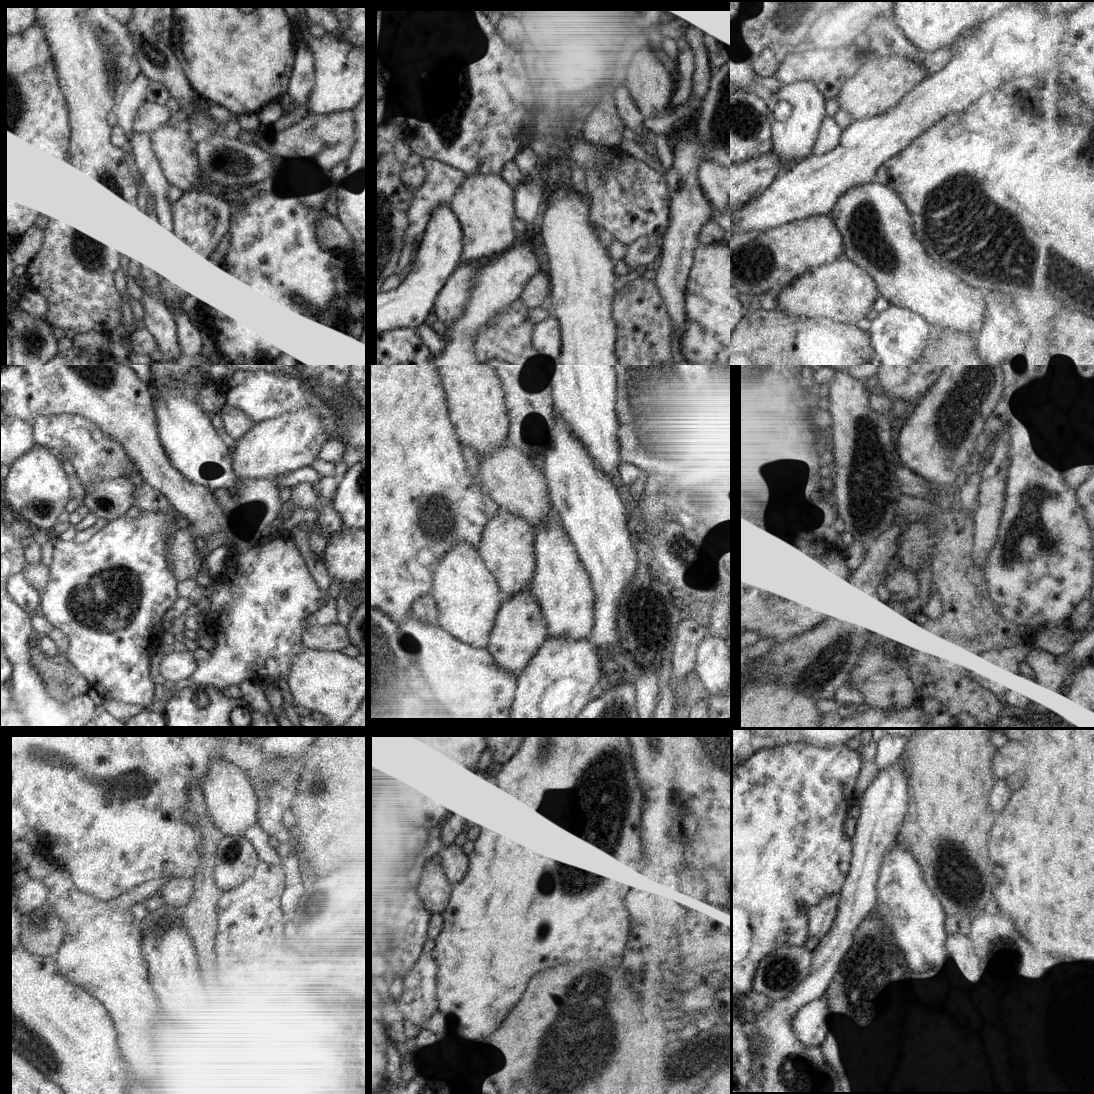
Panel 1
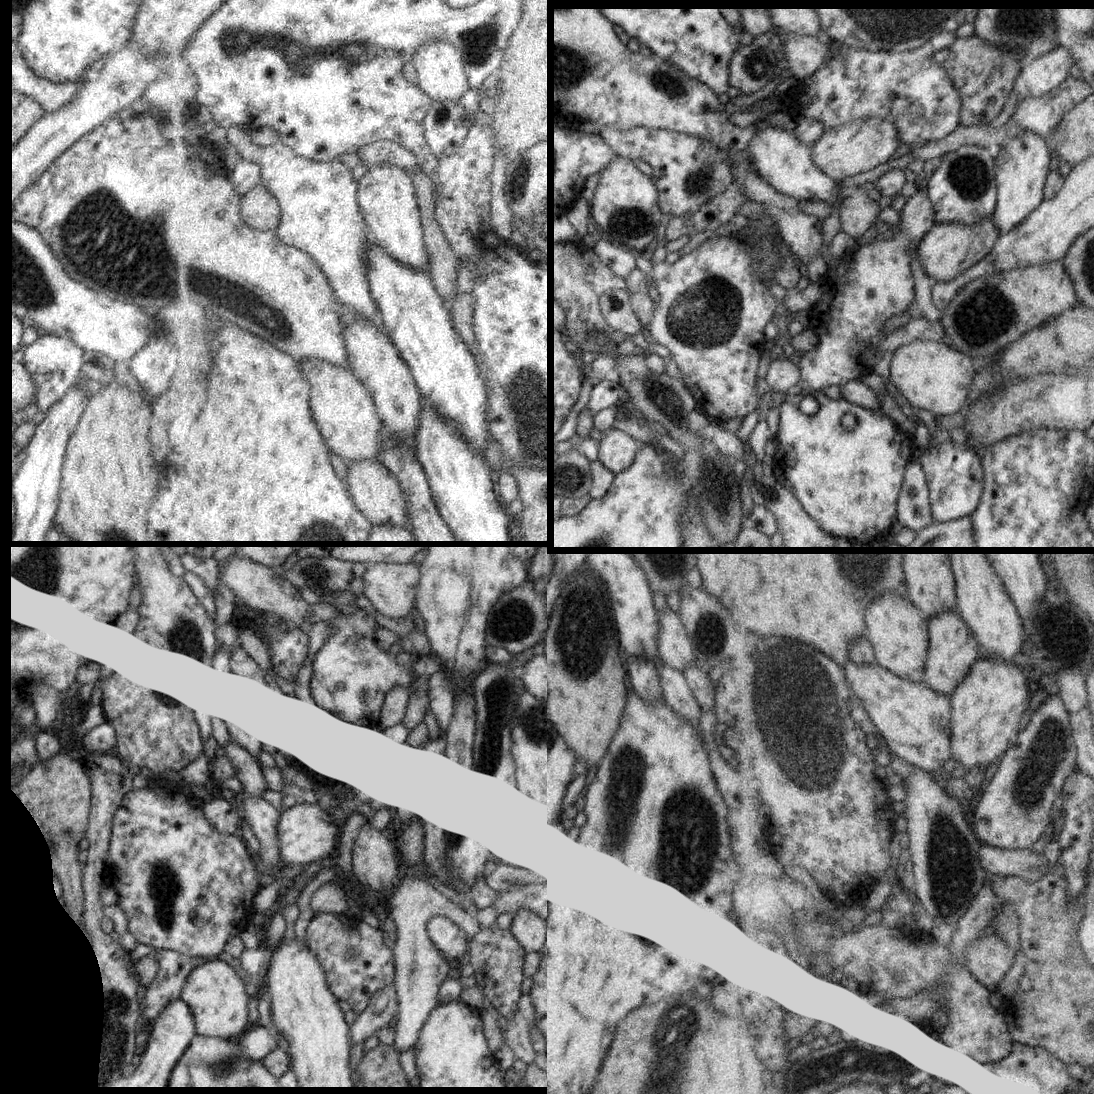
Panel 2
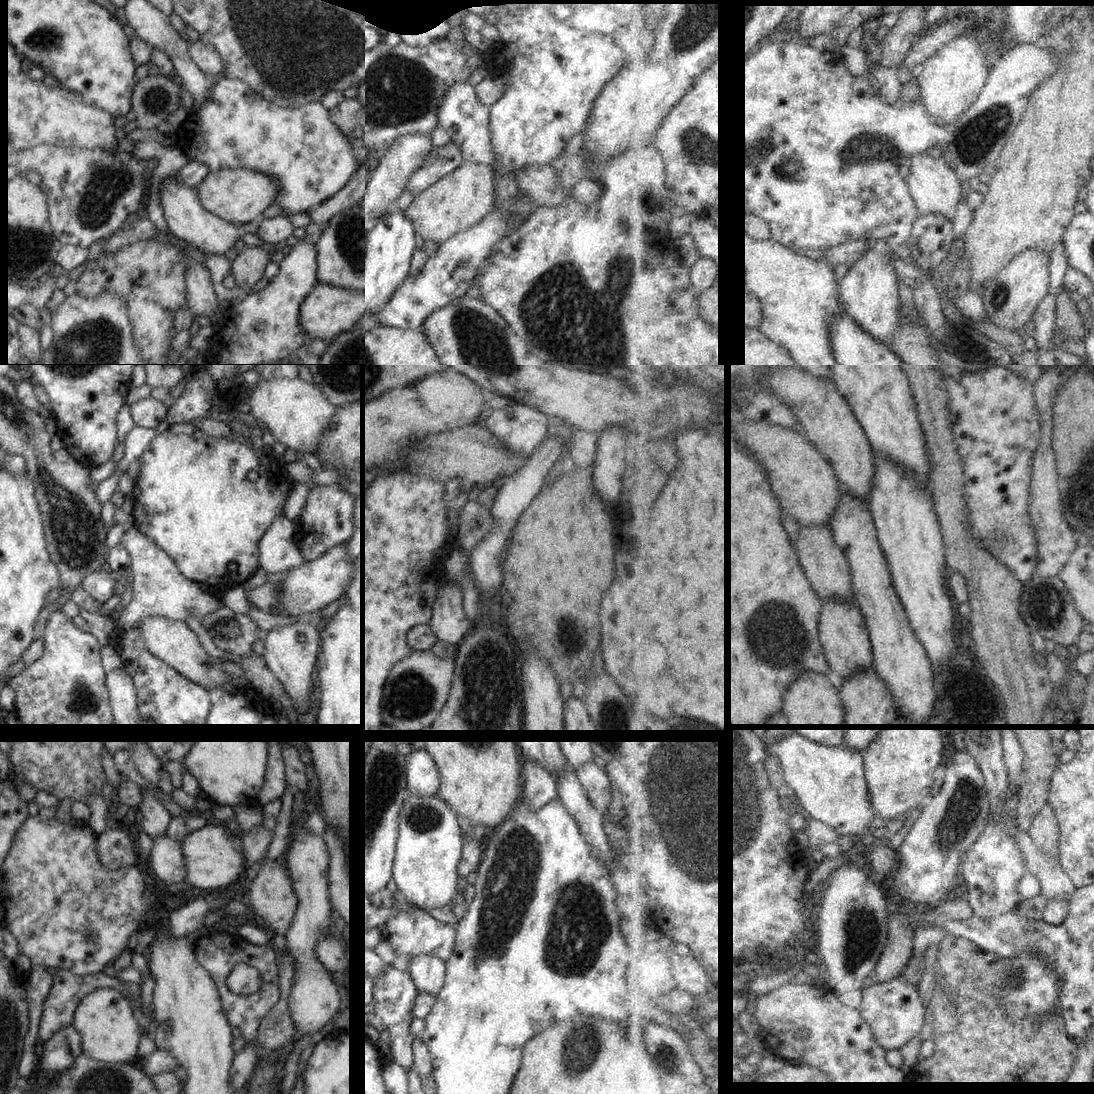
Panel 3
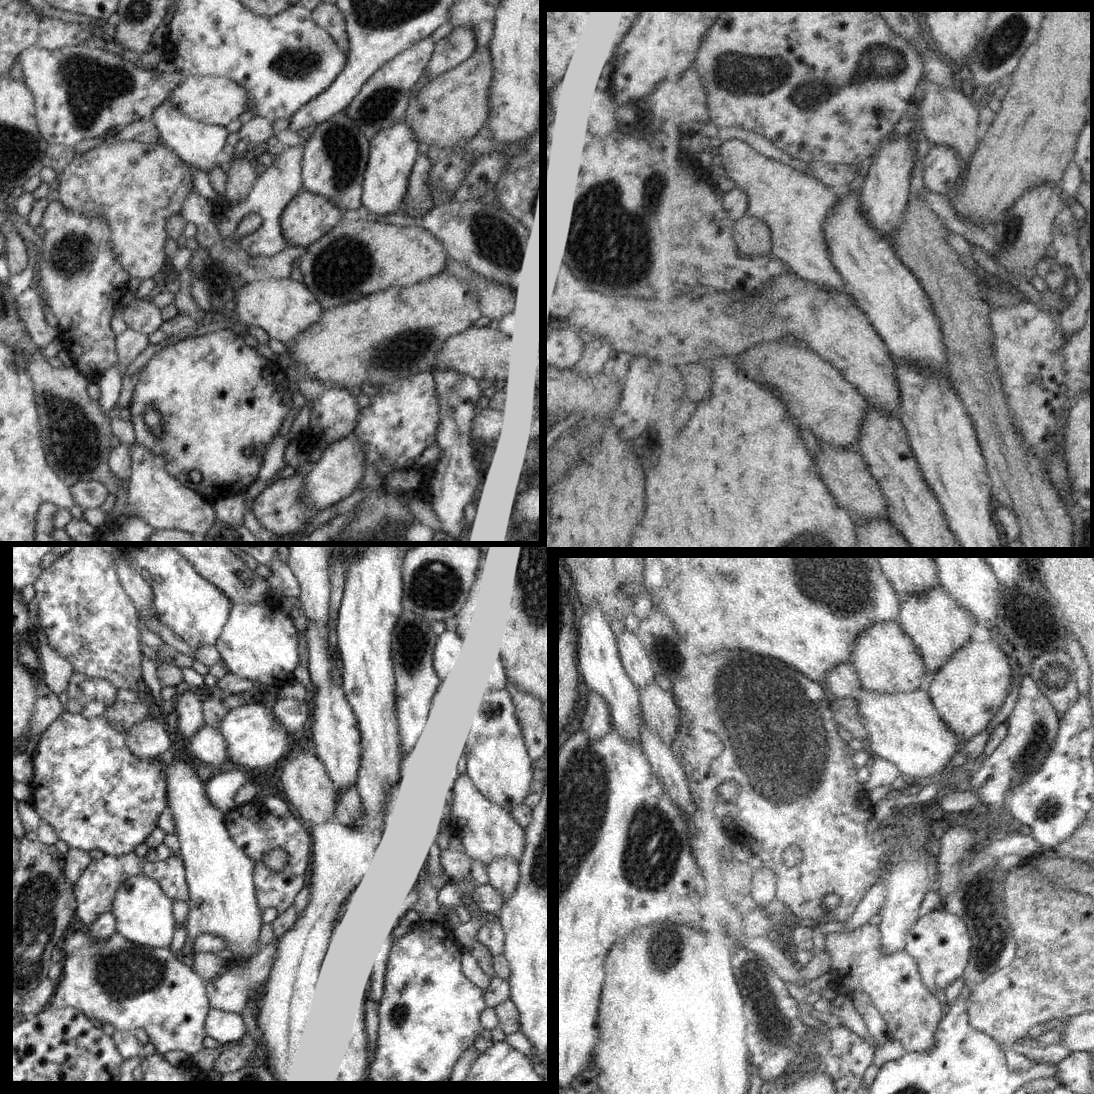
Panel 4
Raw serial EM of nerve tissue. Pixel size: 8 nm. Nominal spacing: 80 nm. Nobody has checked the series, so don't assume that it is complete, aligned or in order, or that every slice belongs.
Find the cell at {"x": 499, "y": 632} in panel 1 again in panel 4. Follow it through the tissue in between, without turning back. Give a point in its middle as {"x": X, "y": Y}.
{"x": 939, "y": 625}

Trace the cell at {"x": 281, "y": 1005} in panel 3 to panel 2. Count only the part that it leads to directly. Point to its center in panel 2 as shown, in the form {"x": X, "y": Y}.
{"x": 382, "y": 1005}

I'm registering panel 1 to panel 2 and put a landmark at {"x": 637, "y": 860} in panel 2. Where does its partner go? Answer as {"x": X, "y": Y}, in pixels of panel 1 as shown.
{"x": 535, "y": 868}

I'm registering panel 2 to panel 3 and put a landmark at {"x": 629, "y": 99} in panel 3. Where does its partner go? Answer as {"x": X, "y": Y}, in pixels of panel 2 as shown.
{"x": 163, "y": 16}

